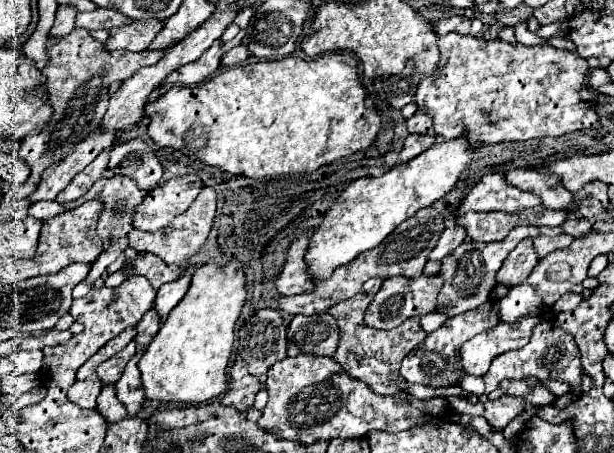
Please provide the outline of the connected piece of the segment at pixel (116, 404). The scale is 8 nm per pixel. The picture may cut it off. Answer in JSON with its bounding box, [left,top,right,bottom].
[96,385,128,423]

